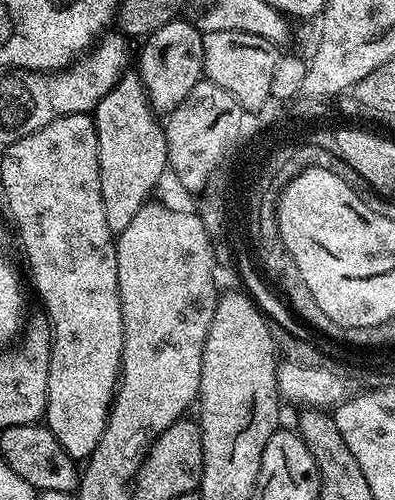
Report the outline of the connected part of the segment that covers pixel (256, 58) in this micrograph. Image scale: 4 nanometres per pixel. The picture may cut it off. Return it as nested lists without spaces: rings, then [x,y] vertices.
[[[210,33],[204,35],[204,75],[207,82],[222,85],[242,106],[268,103],[277,54],[277,44],[250,33]]]

